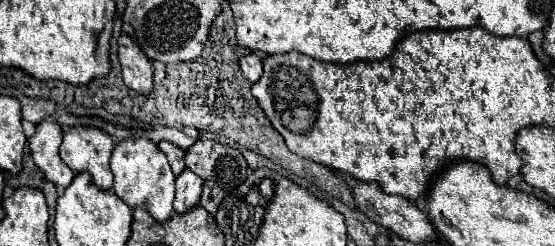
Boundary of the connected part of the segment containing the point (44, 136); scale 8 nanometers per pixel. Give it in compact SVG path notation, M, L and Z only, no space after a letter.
M48 116L36 126L36 134L28 142L36 166L50 182L58 186L58 190L64 190L74 178L74 172L62 162L58 152L62 144L62 134L62 126L52 116Z

